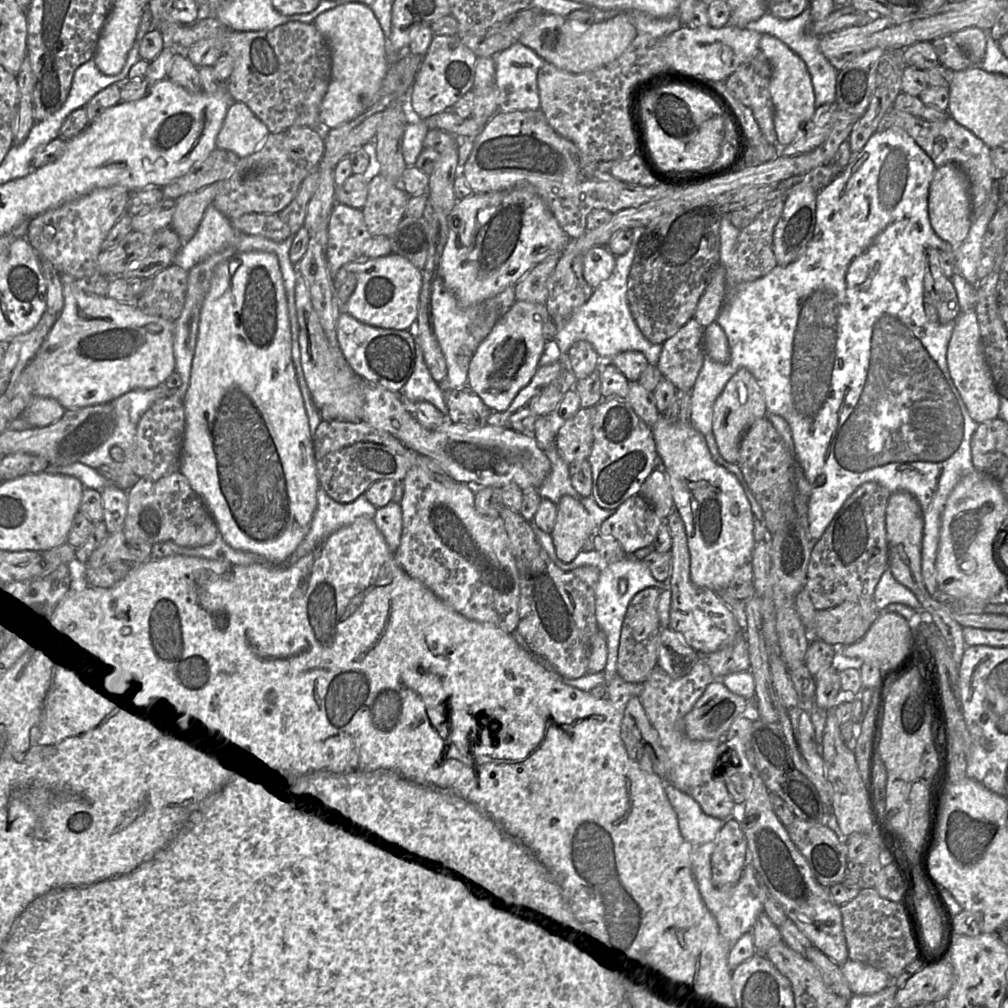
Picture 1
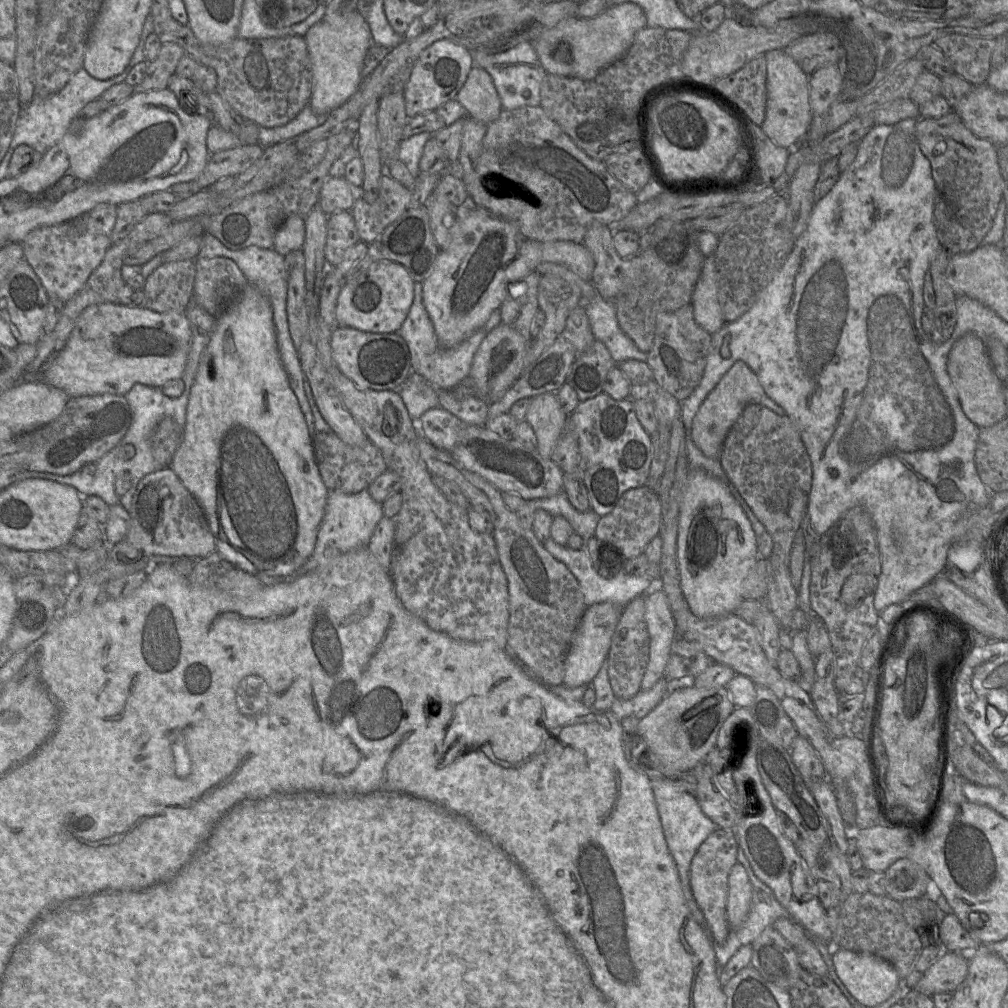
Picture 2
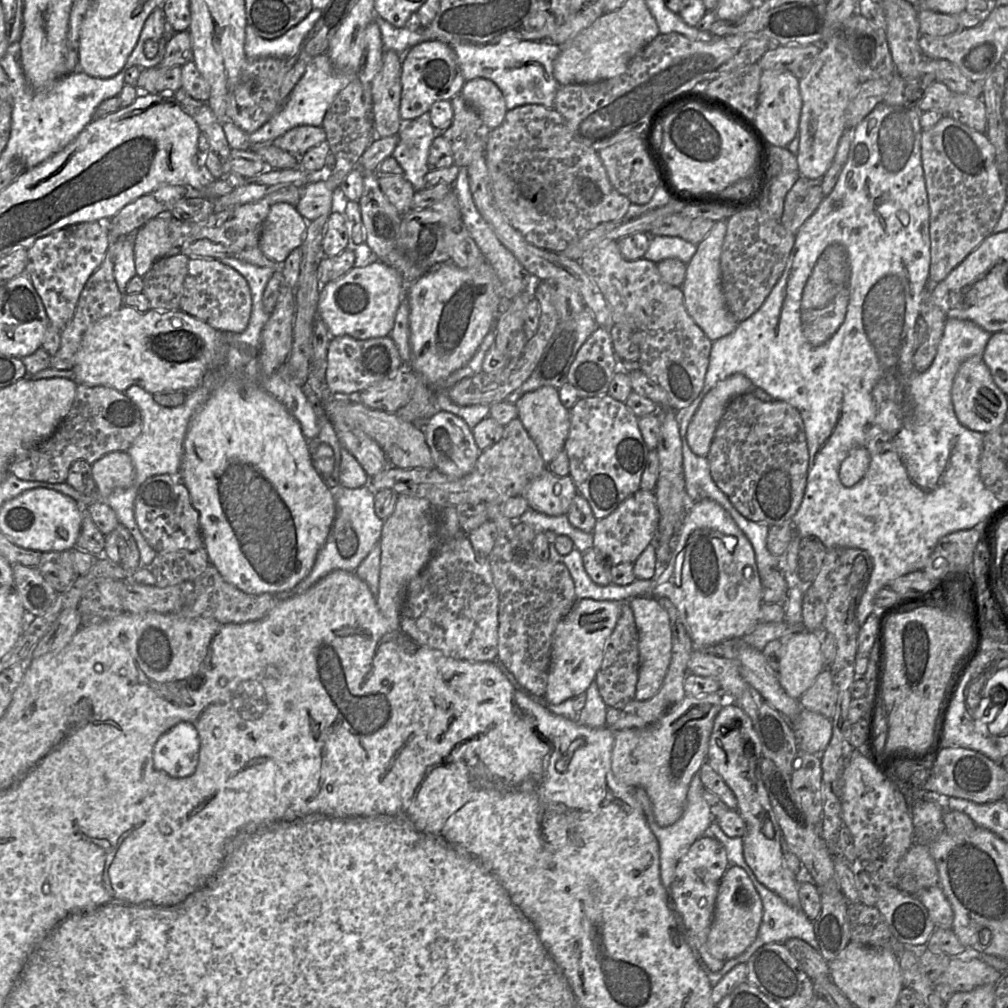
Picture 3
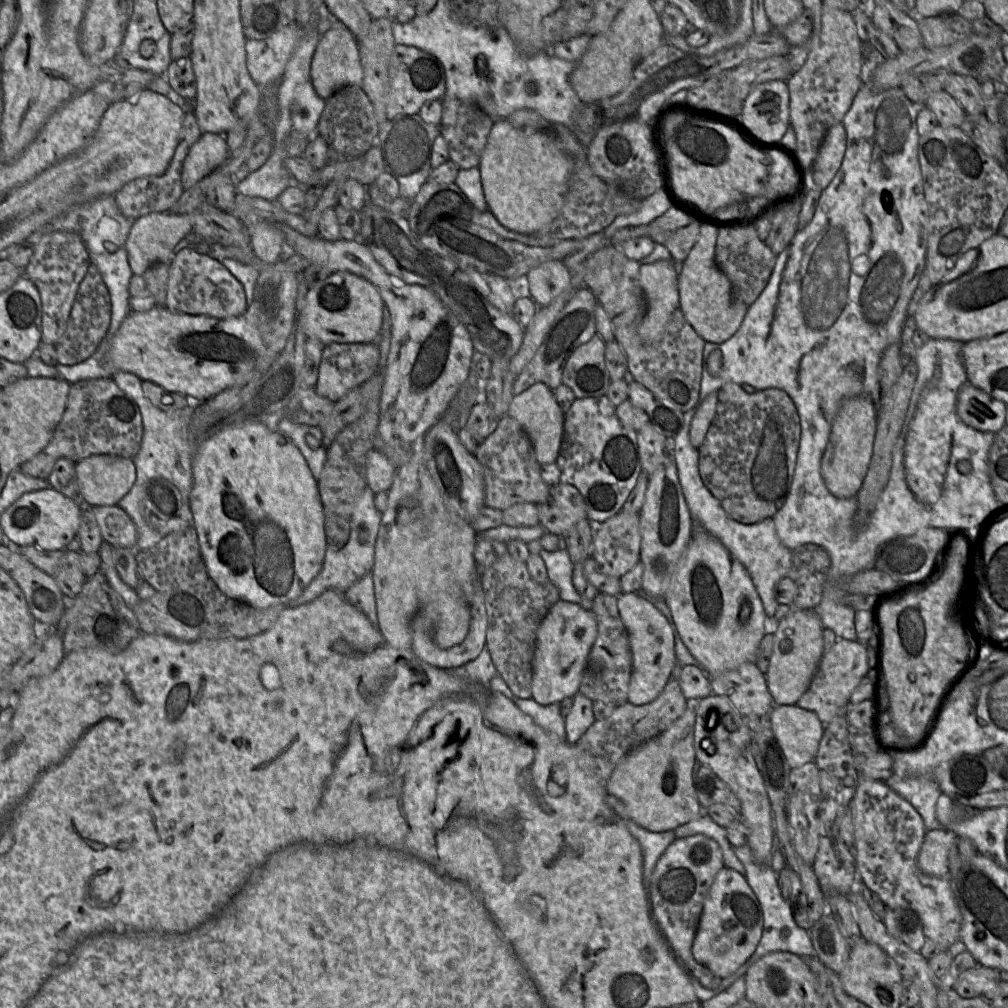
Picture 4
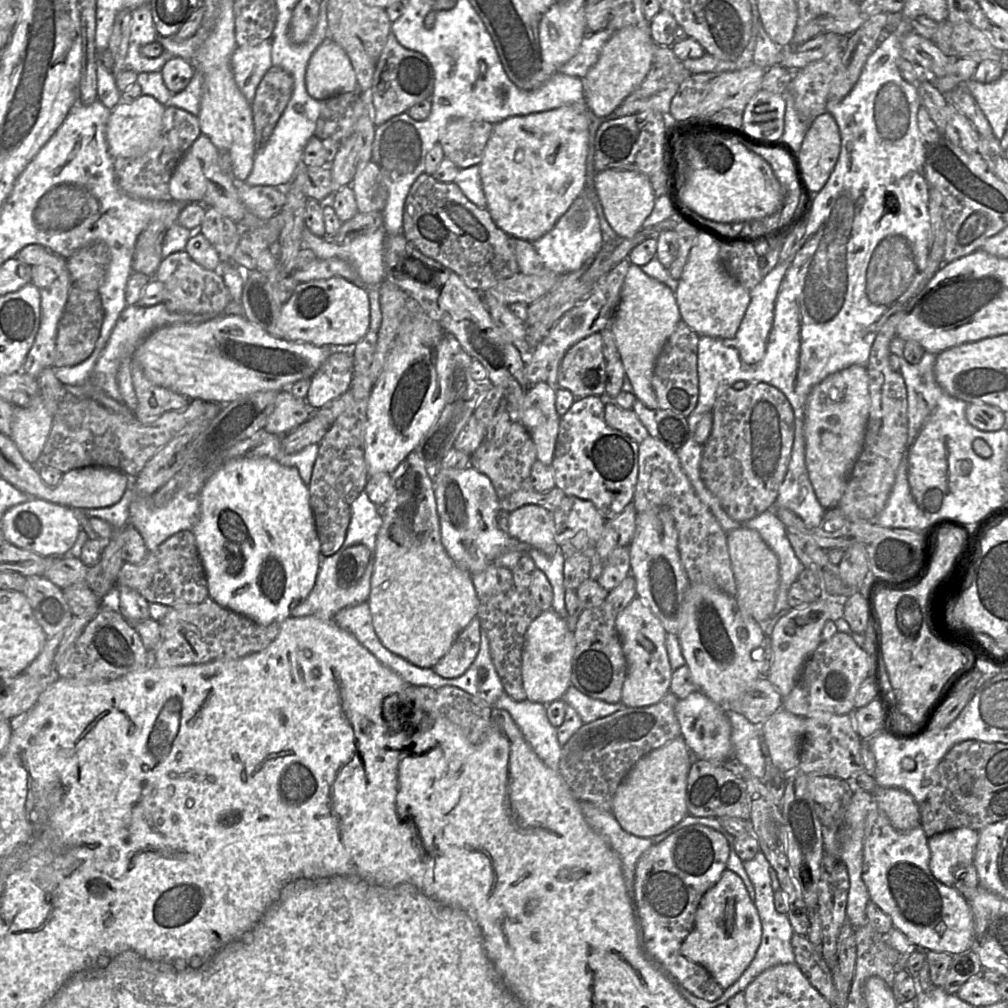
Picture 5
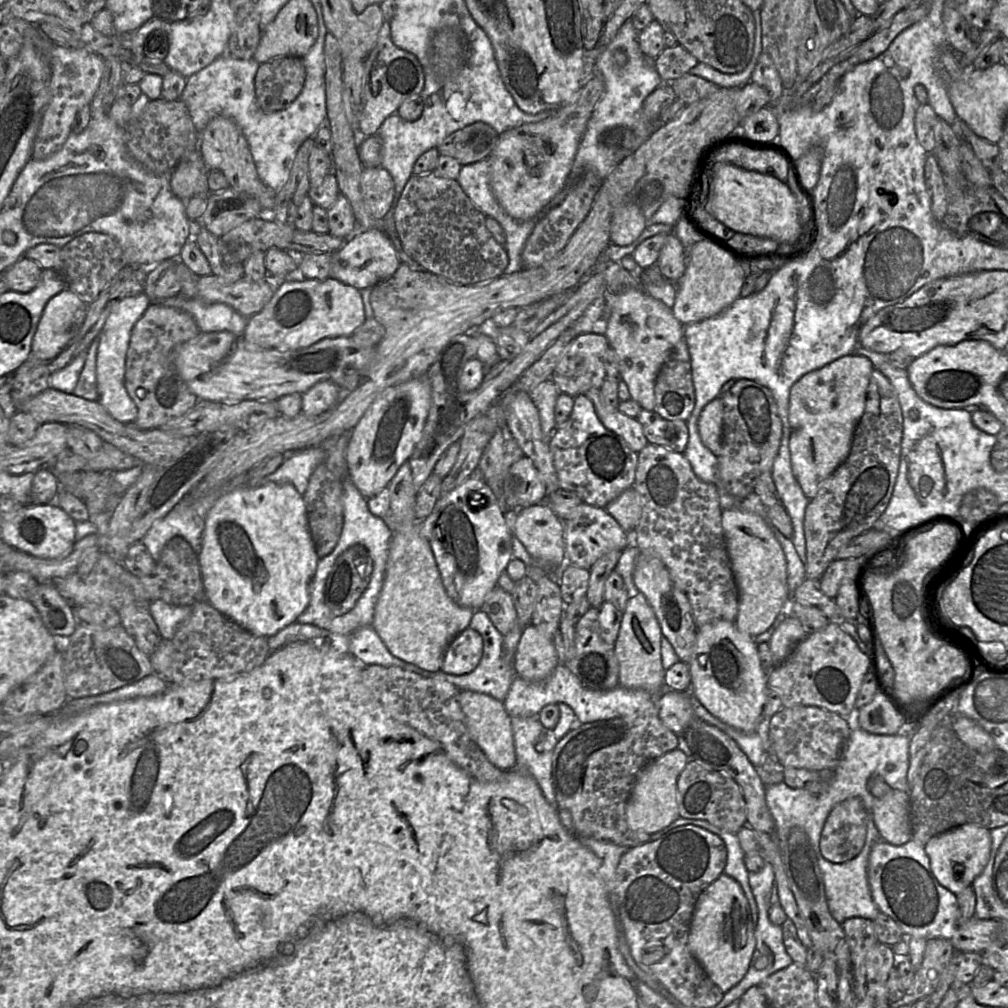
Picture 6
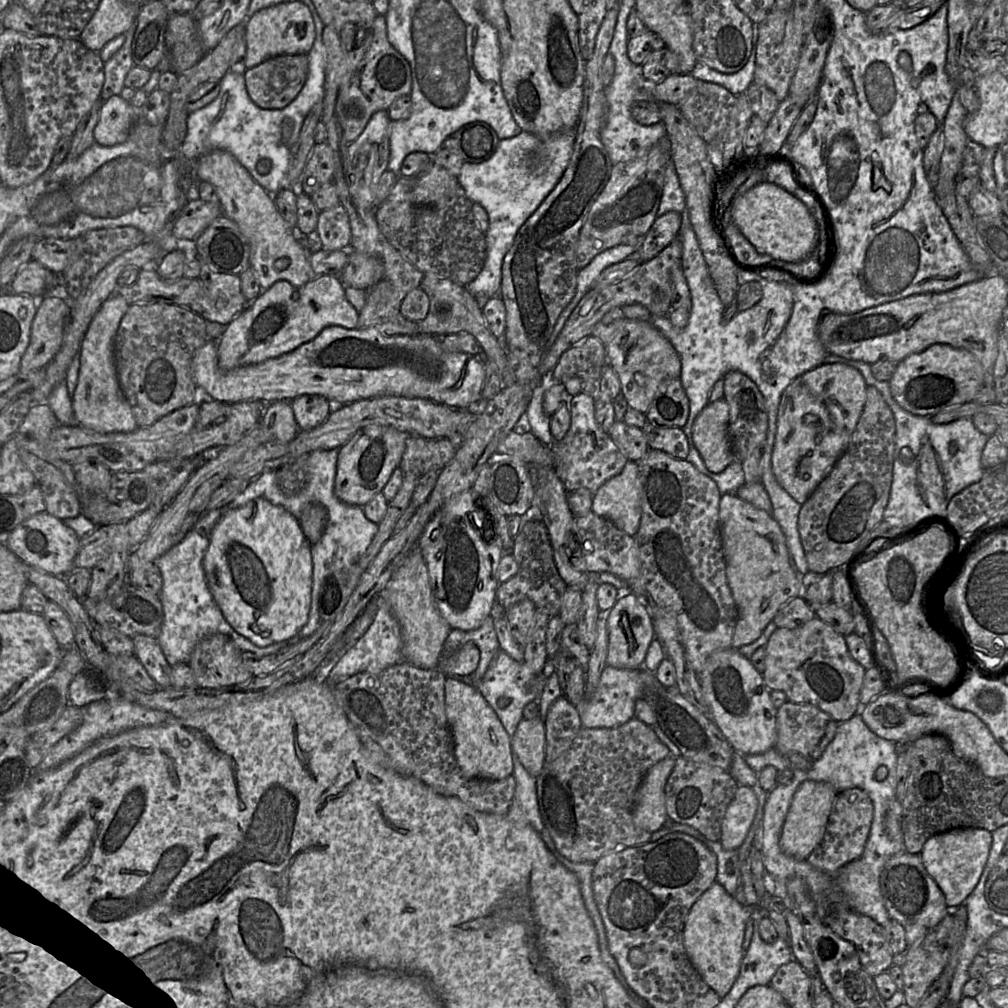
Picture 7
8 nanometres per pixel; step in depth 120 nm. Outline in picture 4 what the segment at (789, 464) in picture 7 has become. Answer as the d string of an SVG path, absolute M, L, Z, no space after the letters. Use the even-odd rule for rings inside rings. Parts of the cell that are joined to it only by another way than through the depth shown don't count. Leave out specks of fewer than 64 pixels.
M856 396L841 403L821 459L821 475L835 497L847 499L858 494L872 458L876 427L877 407L871 398Z

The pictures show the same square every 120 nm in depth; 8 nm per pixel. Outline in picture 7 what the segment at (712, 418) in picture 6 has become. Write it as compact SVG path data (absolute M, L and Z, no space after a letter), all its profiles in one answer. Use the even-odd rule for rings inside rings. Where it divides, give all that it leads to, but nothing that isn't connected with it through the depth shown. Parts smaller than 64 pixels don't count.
M726 400L709 403L696 417L692 436L708 470L722 472L735 460L729 436L730 410Z

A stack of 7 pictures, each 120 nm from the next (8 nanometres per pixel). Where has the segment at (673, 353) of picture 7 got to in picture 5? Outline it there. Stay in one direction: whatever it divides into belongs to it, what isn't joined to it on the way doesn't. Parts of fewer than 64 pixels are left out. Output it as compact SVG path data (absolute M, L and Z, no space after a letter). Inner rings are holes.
M631 264L609 327L615 336L625 374L633 387L633 394L651 409L659 408L652 387L656 360L681 320L675 293L667 285L643 272L640 266Z

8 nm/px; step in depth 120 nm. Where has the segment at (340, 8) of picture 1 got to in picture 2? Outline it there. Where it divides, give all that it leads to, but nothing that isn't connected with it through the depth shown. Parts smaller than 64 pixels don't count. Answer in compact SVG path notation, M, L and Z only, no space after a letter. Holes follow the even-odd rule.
M359 10L347 14L338 23L323 20L309 28L304 36L310 59L313 91L310 107L315 114L329 114L346 103L358 90L366 54L373 45L366 15Z

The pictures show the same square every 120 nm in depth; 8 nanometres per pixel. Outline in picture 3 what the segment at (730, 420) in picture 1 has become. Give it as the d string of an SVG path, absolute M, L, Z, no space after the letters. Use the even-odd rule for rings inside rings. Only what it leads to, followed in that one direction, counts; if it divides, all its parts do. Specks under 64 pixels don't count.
M741 373L719 381L703 398L688 428L689 447L698 455L706 457L725 409L735 396L753 392L755 386Z

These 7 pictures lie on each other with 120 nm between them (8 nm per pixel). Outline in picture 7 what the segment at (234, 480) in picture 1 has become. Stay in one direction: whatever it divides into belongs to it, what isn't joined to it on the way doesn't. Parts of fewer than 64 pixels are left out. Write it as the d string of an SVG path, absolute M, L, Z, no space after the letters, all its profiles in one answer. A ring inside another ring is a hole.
M257 498L228 511L212 531L203 569L226 621L256 646L293 642L307 623L312 592L311 544L299 520L283 507Z

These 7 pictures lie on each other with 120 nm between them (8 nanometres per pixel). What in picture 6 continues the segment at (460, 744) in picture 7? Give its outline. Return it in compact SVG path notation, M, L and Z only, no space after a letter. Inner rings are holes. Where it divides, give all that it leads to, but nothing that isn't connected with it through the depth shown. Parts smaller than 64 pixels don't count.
M460 690L458 700L465 714L469 734L482 749L487 759L502 771L514 769L517 766L517 757L511 717L503 703L489 695L468 690Z

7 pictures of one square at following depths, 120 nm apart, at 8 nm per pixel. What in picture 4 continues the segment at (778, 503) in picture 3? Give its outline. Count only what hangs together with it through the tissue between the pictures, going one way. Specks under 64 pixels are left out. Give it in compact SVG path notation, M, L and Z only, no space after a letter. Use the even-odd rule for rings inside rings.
M727 383L718 390L717 410L706 437L699 450L699 473L701 479L709 491L719 500L726 513L734 520L743 524L755 524L767 518L774 518L783 507L789 496L801 439L801 424L797 408L792 398L783 390L778 388L767 388L758 390L753 394L745 392L737 383Z

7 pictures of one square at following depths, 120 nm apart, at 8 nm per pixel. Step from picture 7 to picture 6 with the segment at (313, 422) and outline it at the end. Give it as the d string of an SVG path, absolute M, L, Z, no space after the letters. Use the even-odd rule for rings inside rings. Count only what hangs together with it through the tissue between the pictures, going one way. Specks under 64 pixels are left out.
M330 380L316 383L302 394L301 413L306 416L318 416L336 405L340 399L339 387Z

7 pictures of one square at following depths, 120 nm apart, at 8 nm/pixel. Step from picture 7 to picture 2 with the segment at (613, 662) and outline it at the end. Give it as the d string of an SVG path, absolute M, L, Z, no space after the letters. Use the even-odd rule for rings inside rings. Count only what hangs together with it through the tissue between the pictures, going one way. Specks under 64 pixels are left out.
M659 590L645 596L645 620L650 637L650 653L641 690L652 688L665 675L671 646L677 637L676 624L666 594Z

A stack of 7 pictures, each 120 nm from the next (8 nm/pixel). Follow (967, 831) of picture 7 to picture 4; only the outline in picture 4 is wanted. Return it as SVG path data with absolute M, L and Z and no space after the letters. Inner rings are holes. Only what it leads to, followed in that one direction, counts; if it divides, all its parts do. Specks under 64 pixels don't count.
M938 828L925 833L917 856L917 865L927 875L947 878L948 854L958 836L946 828Z

